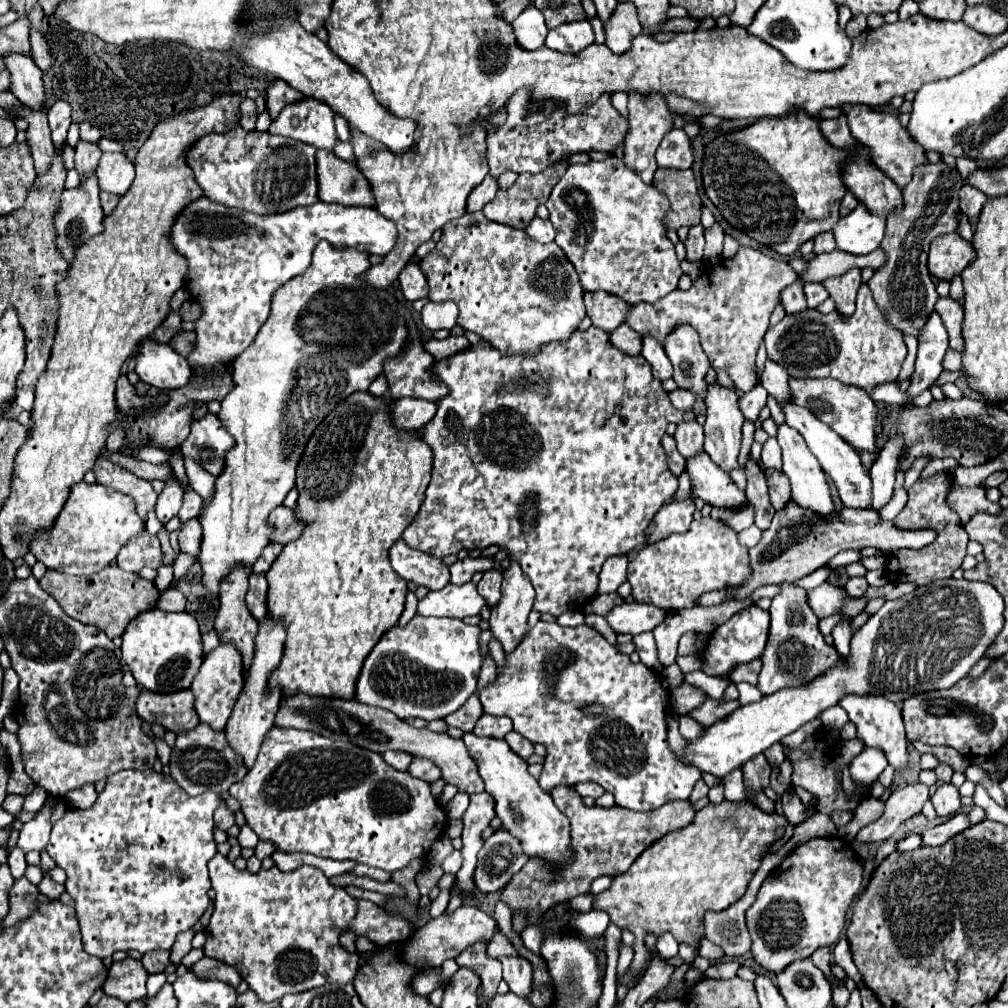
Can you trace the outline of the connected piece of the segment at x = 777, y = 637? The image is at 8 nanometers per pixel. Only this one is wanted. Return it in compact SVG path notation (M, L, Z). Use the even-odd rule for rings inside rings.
M782 582L780 594L772 598L770 606L770 634L762 654L762 672L758 680L758 690L762 694L774 694L786 686L800 686L808 680L814 680L816 674L824 672L838 660L834 646L828 646L824 636L818 630L818 616L808 604L806 590L792 582Z

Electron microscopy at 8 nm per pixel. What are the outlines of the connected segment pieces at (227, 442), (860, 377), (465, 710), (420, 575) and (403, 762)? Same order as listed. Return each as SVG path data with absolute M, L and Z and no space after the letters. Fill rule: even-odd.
M208 412L204 418L192 422L192 430L184 444L180 446L182 456L192 458L212 476L220 474L224 468L224 452L234 444L228 430L224 430L222 420Z
M868 284L860 286L858 308L852 316L844 316L838 310L830 314L822 314L814 308L806 308L800 314L786 314L776 326L768 328L764 336L764 346L768 352L768 360L780 364L792 378L832 378L842 384L862 388L866 394L870 394L878 384L894 382L906 358L906 346L902 340L902 332L898 332L894 326L890 326L884 320Z
M470 696L462 708L452 712L452 716L446 716L446 724L456 726L462 732L470 732L474 728L476 720L482 716L482 712L484 710L482 710L482 704L480 704L478 696Z
M398 540L390 548L392 568L408 582L422 584L430 590L440 590L450 582L450 572L440 558L434 558L426 552L414 550Z
M388 750L388 752L384 752L384 760L396 770L408 770L408 766L414 758L402 750Z

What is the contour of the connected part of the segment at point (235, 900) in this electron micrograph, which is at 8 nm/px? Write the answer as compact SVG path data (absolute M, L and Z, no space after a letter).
M216 854L208 862L208 869L216 898L210 924L204 928L204 954L234 966L260 1000L282 1000L286 994L312 990L332 982L348 984L354 980L360 956L342 948L338 936L348 928L348 920L356 916L356 900L350 898L344 888L330 886L322 870L302 866L292 872L282 872L274 866L270 870L250 874L248 870L236 870L222 854Z

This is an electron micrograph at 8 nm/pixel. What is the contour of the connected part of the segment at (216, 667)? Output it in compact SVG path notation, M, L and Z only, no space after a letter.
M220 644L218 648L214 648L202 662L198 674L194 676L192 680L192 694L196 698L194 706L196 706L196 712L198 712L198 718L200 722L206 722L210 724L214 730L224 730L226 728L226 722L232 714L232 708L238 700L238 694L242 692L242 686L244 686L244 678L242 678L242 658L236 650L236 646L230 646L230 644Z

